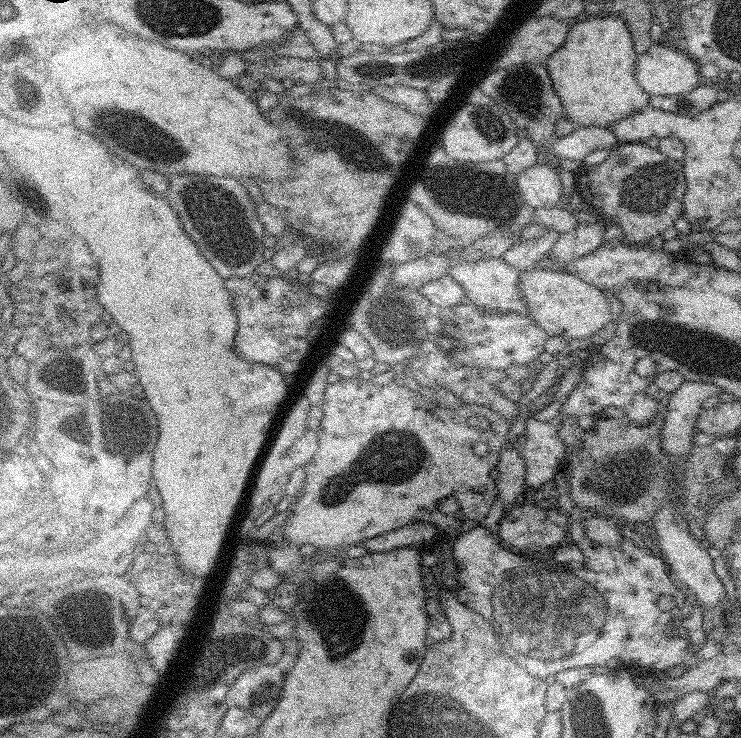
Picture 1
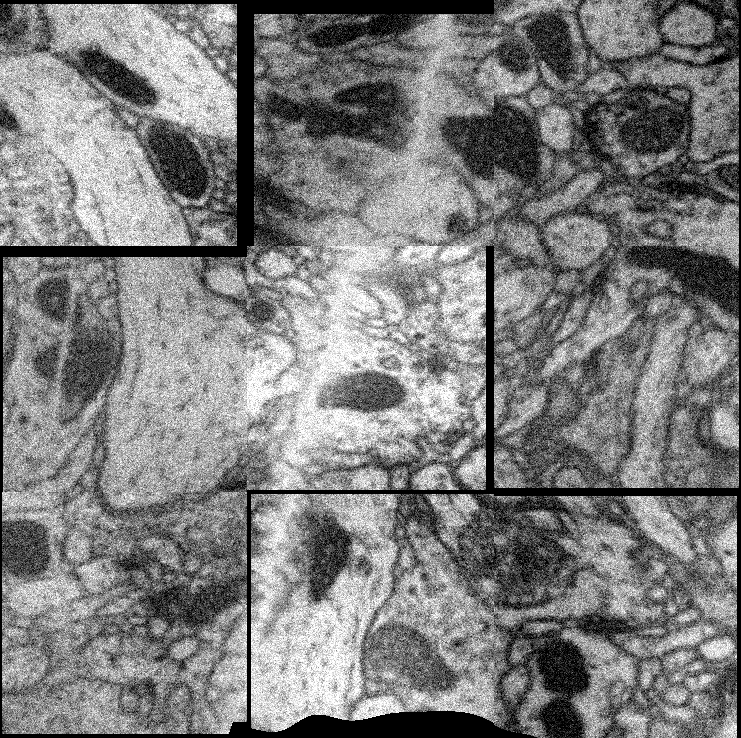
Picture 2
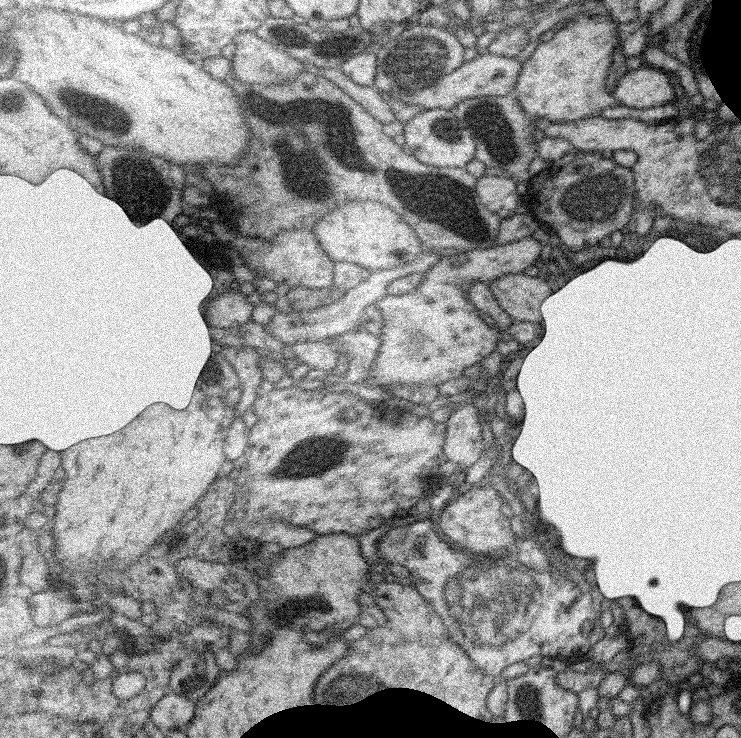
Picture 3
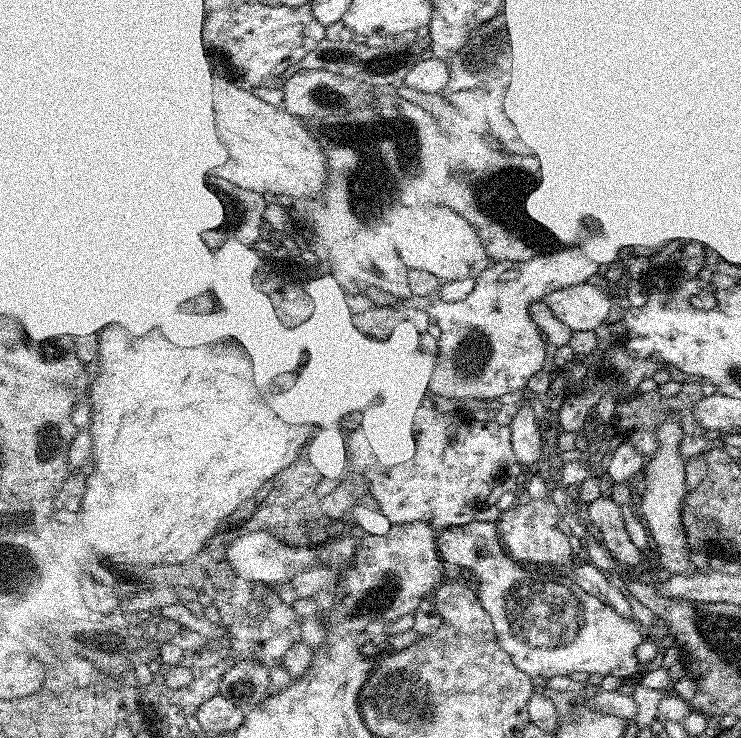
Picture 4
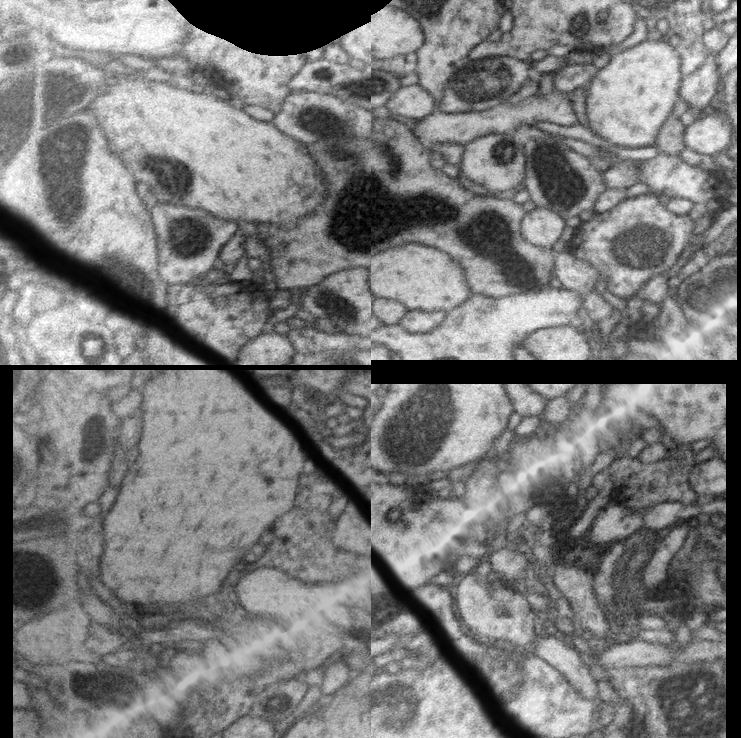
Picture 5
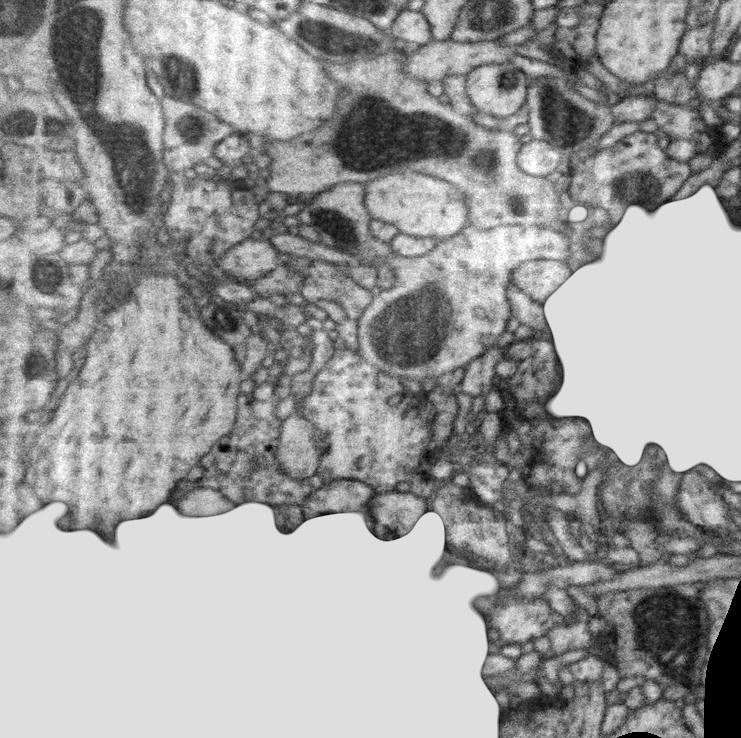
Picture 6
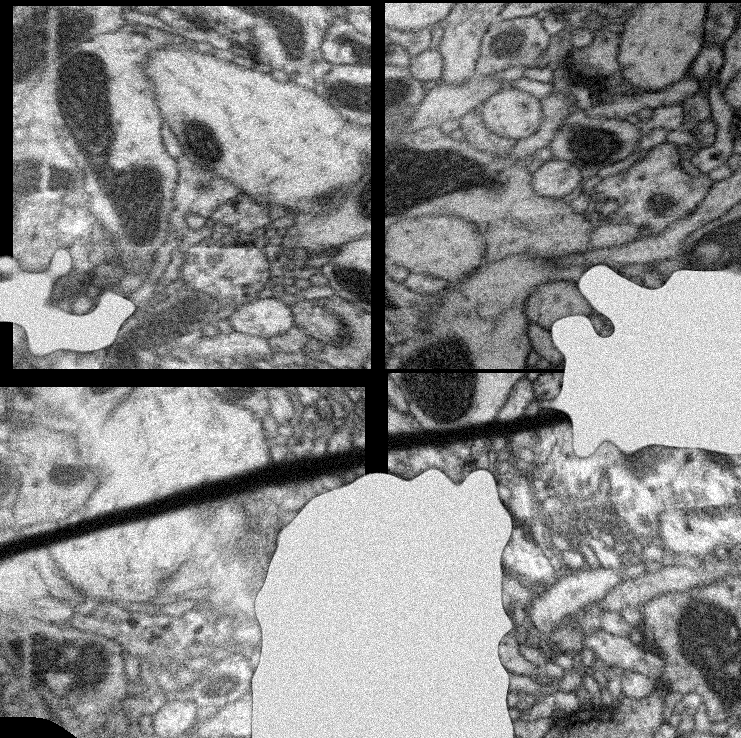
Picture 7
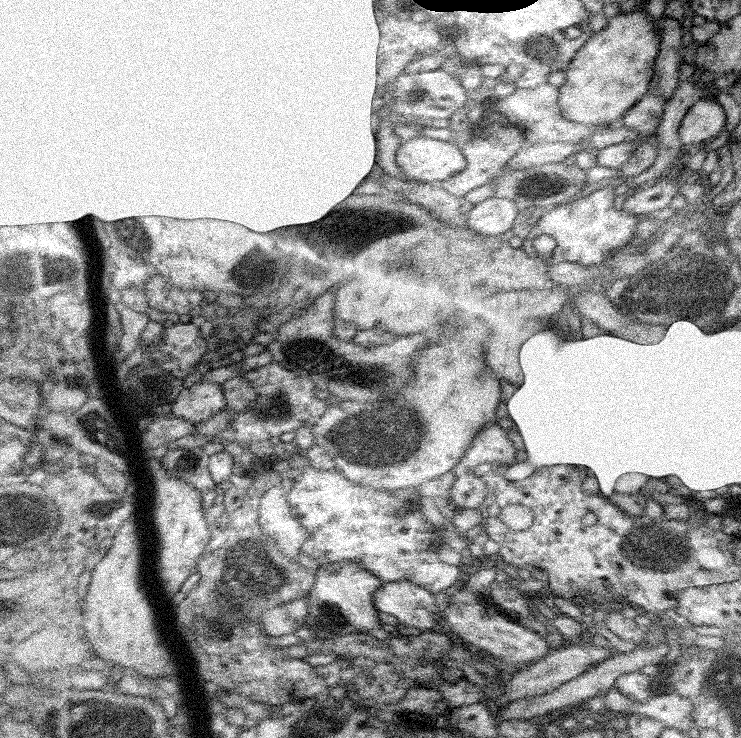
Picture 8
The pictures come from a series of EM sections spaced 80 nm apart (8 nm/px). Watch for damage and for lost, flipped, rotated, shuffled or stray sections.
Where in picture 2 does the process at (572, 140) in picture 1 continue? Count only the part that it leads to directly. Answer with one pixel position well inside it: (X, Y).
(609, 79)

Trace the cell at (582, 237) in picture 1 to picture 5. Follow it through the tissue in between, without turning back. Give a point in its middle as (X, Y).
(448, 408)

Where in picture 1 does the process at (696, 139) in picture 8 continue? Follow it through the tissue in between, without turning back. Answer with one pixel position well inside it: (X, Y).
(667, 70)

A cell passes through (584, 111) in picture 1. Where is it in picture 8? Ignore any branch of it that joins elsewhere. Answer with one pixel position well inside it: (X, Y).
(610, 77)

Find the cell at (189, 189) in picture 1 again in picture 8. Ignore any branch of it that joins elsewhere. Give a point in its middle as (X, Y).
(130, 272)

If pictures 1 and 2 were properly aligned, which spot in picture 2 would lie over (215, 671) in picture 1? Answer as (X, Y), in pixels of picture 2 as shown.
(213, 617)

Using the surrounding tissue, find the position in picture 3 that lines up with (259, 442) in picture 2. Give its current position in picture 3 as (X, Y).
(210, 508)

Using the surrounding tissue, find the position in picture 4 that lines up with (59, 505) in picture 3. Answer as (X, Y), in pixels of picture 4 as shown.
(90, 504)

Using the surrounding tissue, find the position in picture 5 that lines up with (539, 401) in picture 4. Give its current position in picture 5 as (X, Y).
(496, 476)

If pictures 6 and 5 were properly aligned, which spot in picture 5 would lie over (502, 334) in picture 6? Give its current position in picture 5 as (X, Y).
(505, 430)

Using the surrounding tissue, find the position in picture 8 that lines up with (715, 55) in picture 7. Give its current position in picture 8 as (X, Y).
(664, 95)

